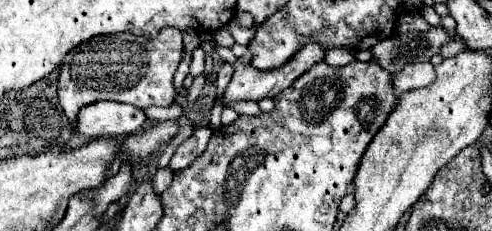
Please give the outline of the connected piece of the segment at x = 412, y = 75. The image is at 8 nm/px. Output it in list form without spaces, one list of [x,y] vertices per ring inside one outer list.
[[[412,63],[412,65],[404,67],[404,71],[400,75],[396,75],[394,91],[404,93],[410,89],[428,87],[434,83],[434,79],[436,79],[436,73],[434,73],[432,63]]]

